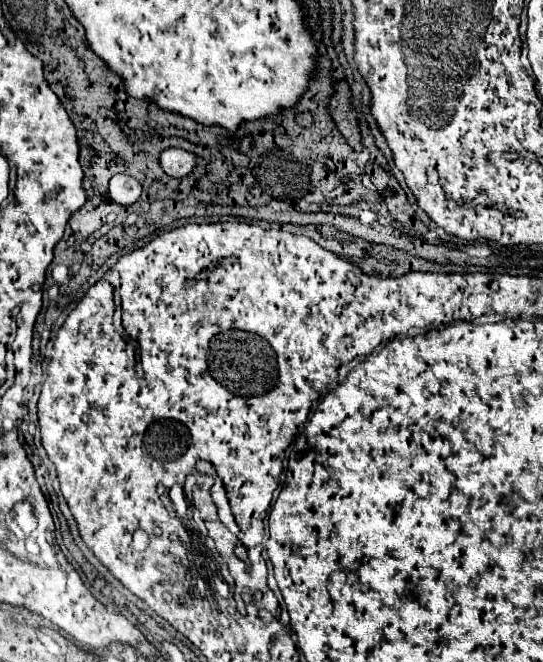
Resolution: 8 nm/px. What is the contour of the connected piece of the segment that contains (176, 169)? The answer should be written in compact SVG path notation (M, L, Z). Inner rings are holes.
M167 148L159 154L159 166L167 176L181 179L192 173L195 167L195 156L181 148Z

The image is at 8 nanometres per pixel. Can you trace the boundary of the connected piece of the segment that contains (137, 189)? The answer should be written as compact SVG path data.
M115 174L109 182L109 194L113 202L121 206L131 206L141 196L141 184L127 174Z

